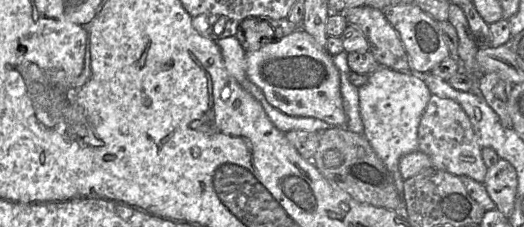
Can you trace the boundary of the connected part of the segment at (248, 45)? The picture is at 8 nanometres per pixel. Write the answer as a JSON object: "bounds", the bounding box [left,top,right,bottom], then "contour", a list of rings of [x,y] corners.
{"bounds":[234,17,302,52],"contour":[[[248,17],[240,23],[234,36],[245,52],[253,52],[299,28],[302,26],[296,26],[287,18],[275,20],[270,17]]]}

